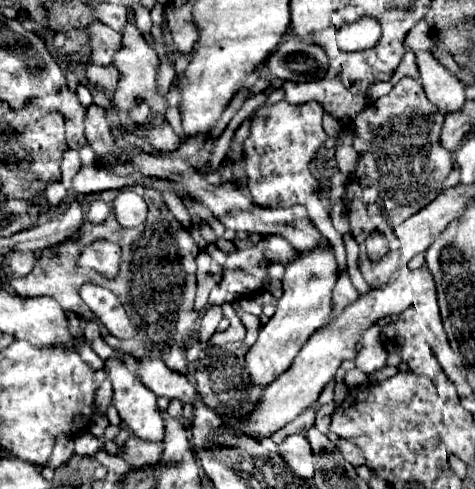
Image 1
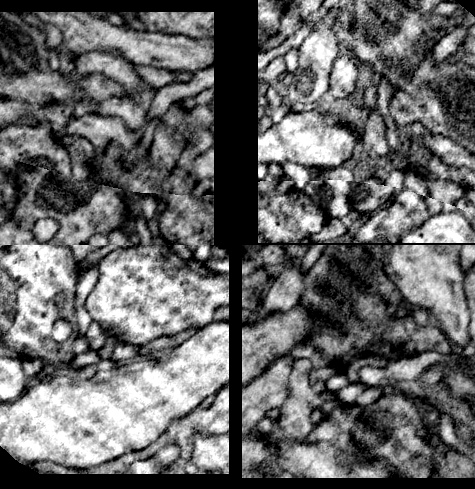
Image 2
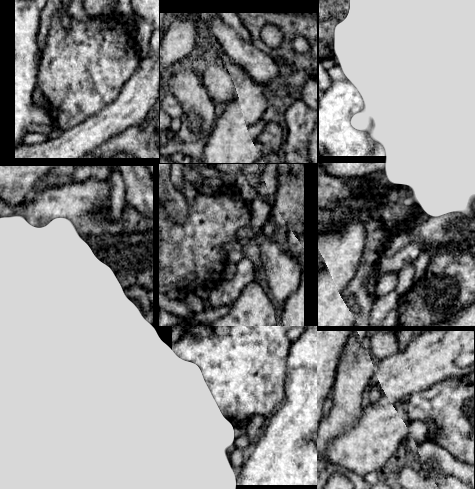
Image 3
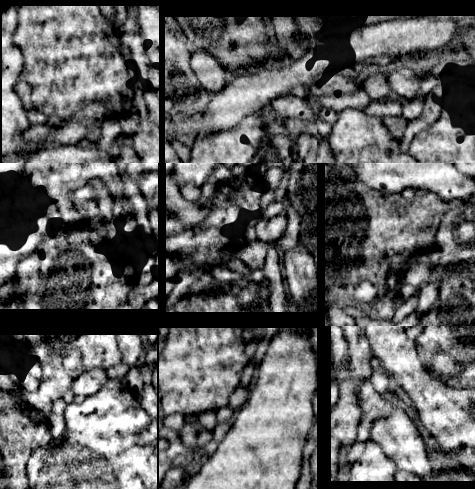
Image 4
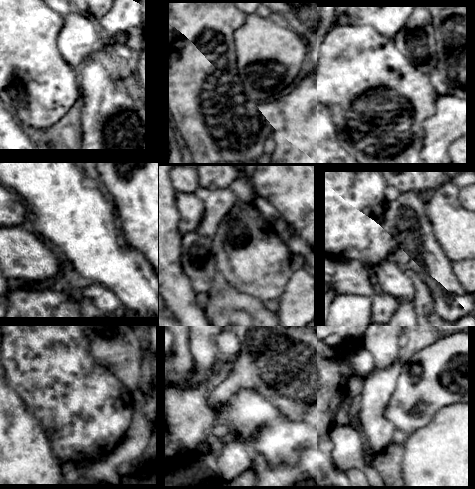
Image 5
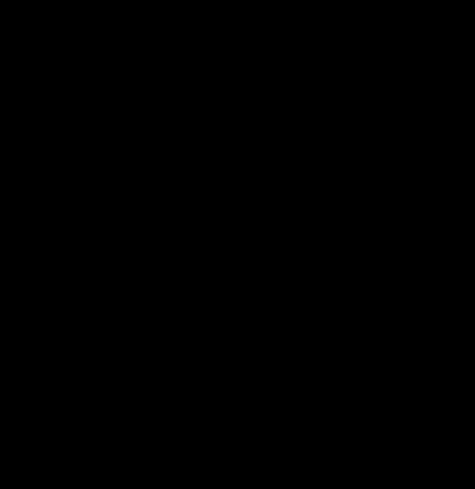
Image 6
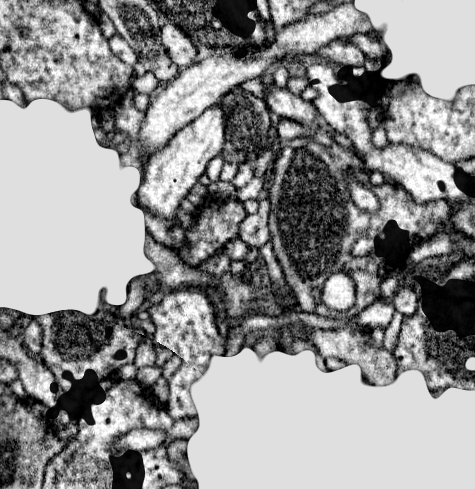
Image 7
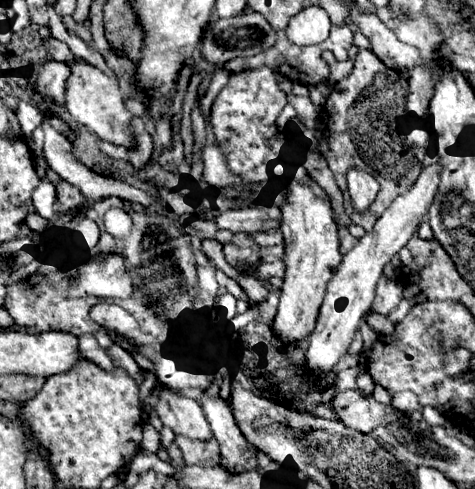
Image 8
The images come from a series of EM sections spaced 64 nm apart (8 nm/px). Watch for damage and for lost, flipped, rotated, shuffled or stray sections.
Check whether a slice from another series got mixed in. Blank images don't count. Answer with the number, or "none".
5

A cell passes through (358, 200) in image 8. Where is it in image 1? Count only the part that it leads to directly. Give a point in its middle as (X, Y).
(376, 245)

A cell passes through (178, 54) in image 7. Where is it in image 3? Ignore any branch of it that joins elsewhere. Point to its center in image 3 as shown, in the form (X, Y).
(218, 80)

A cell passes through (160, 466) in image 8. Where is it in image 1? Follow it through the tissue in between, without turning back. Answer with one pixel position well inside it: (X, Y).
(85, 445)

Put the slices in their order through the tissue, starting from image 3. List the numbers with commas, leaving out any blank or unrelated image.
3, 2, 4, 7, 1, 8

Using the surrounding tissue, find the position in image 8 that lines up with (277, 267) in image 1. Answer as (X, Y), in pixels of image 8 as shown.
(273, 237)

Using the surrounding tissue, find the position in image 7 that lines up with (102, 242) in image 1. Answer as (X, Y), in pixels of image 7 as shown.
(362, 260)

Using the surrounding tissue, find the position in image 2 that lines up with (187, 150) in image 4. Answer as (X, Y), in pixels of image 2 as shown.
(270, 118)

